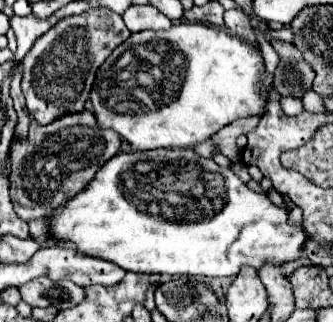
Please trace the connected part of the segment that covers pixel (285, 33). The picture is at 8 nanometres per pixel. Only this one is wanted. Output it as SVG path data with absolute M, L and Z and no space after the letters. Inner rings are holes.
M285 25L281 30L278 30L278 31L270 30L268 32L267 36L265 37L265 39L268 42L270 42L271 39L279 39L279 40L282 40L284 42L292 43L293 33L292 33L292 30L290 28L290 25Z

